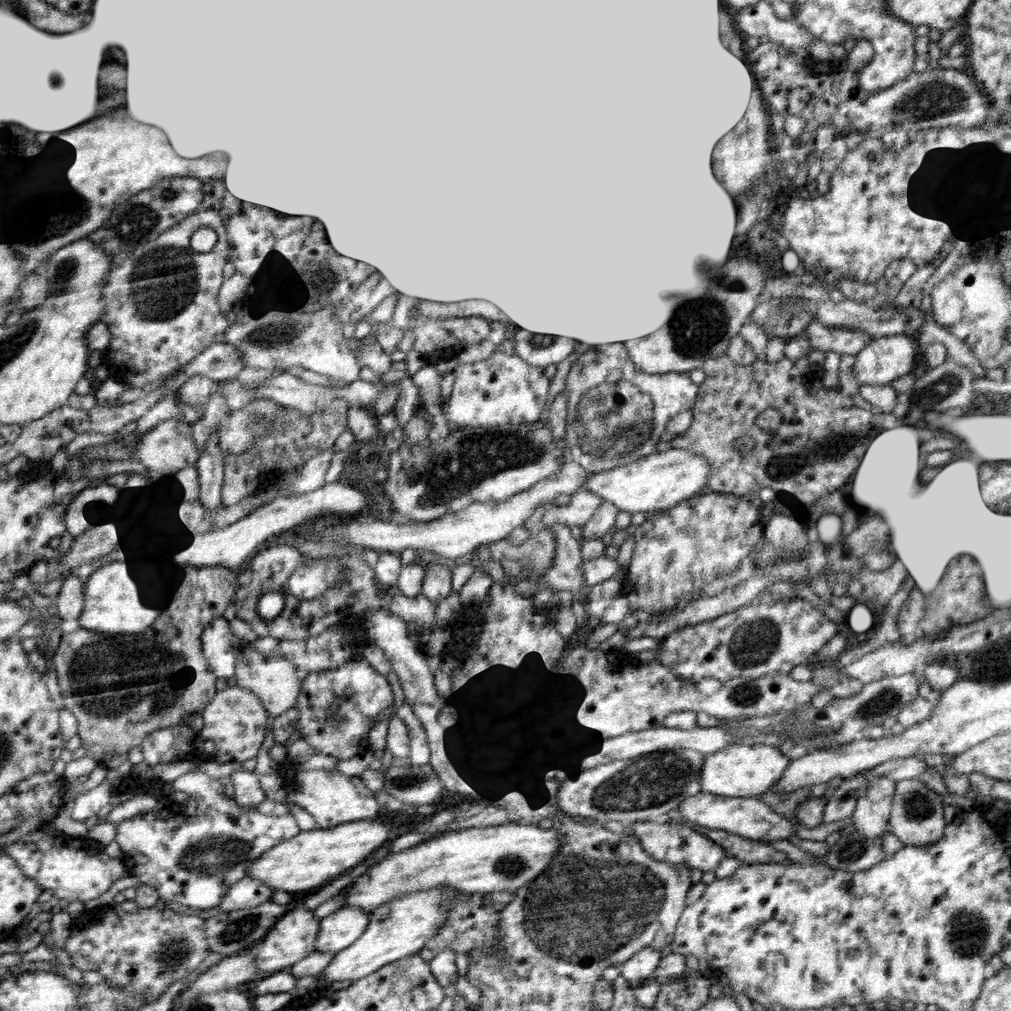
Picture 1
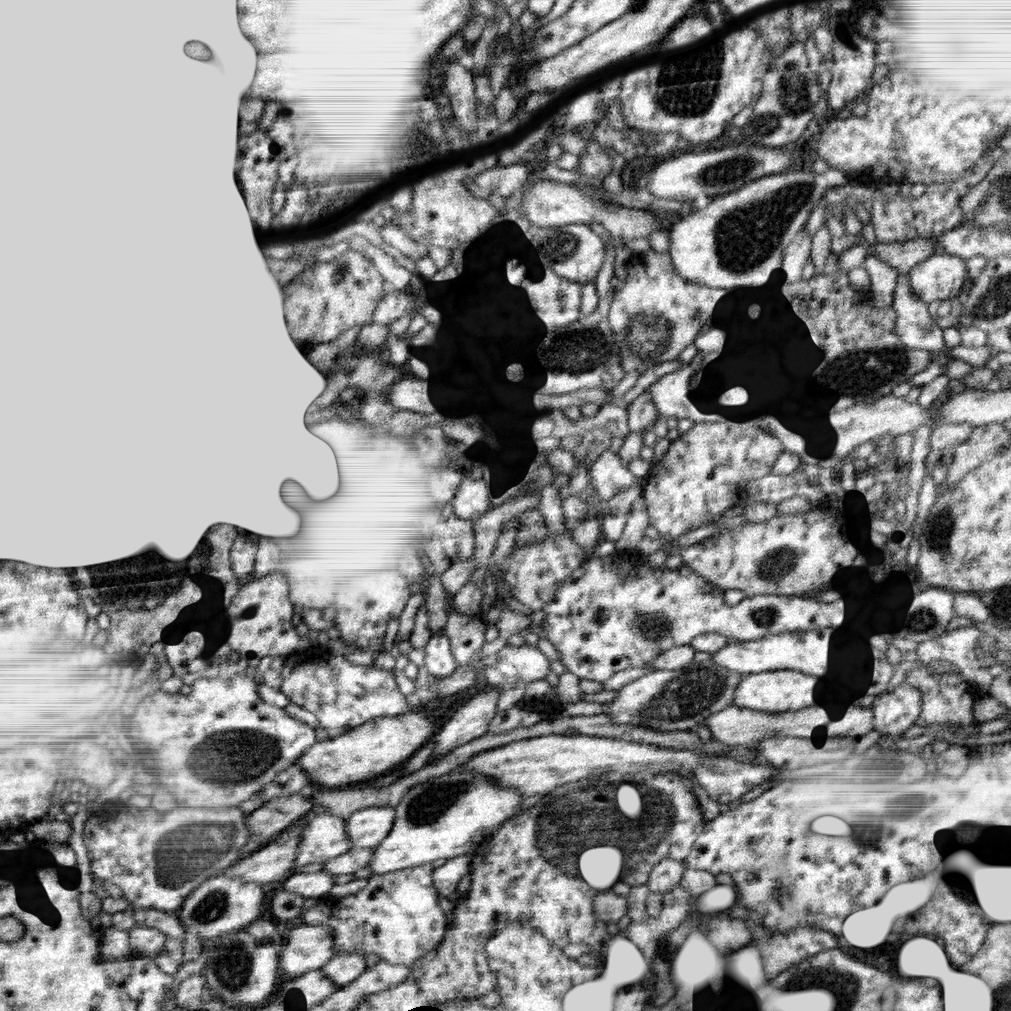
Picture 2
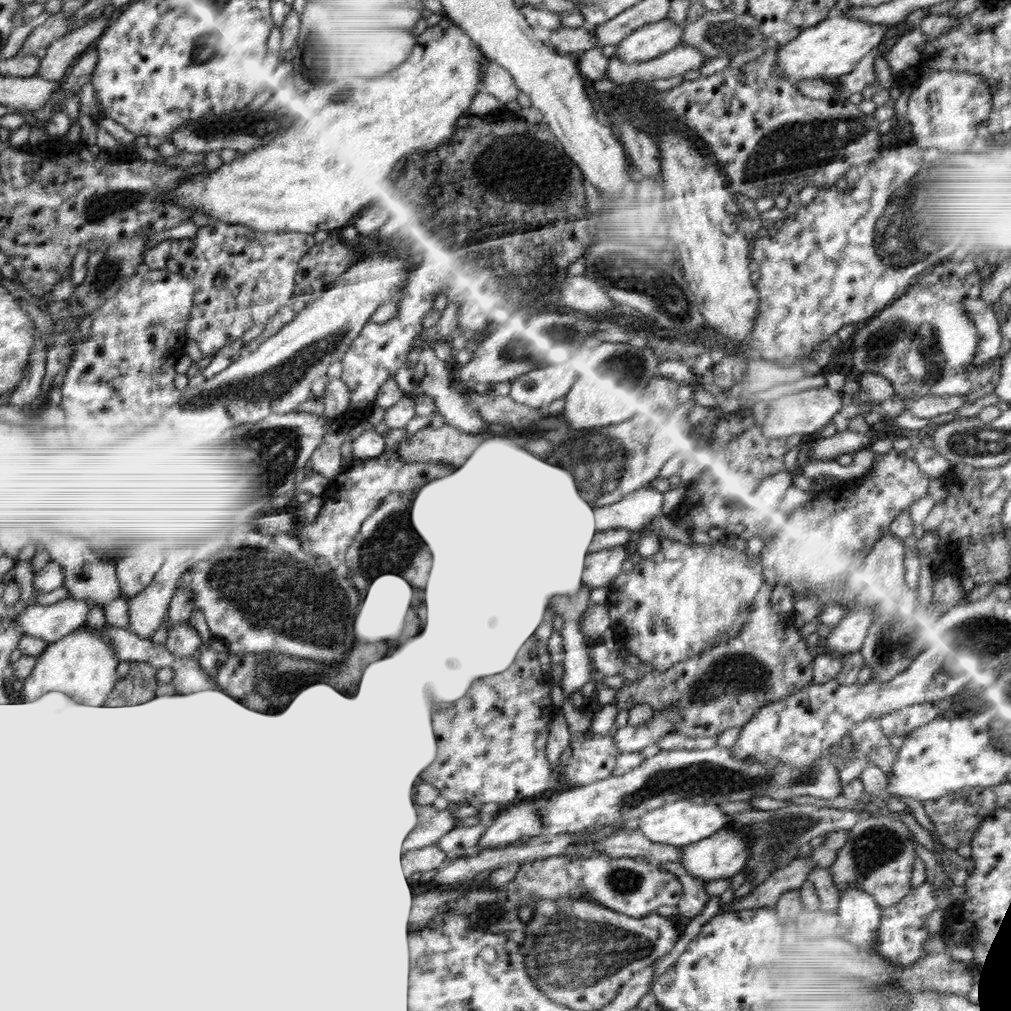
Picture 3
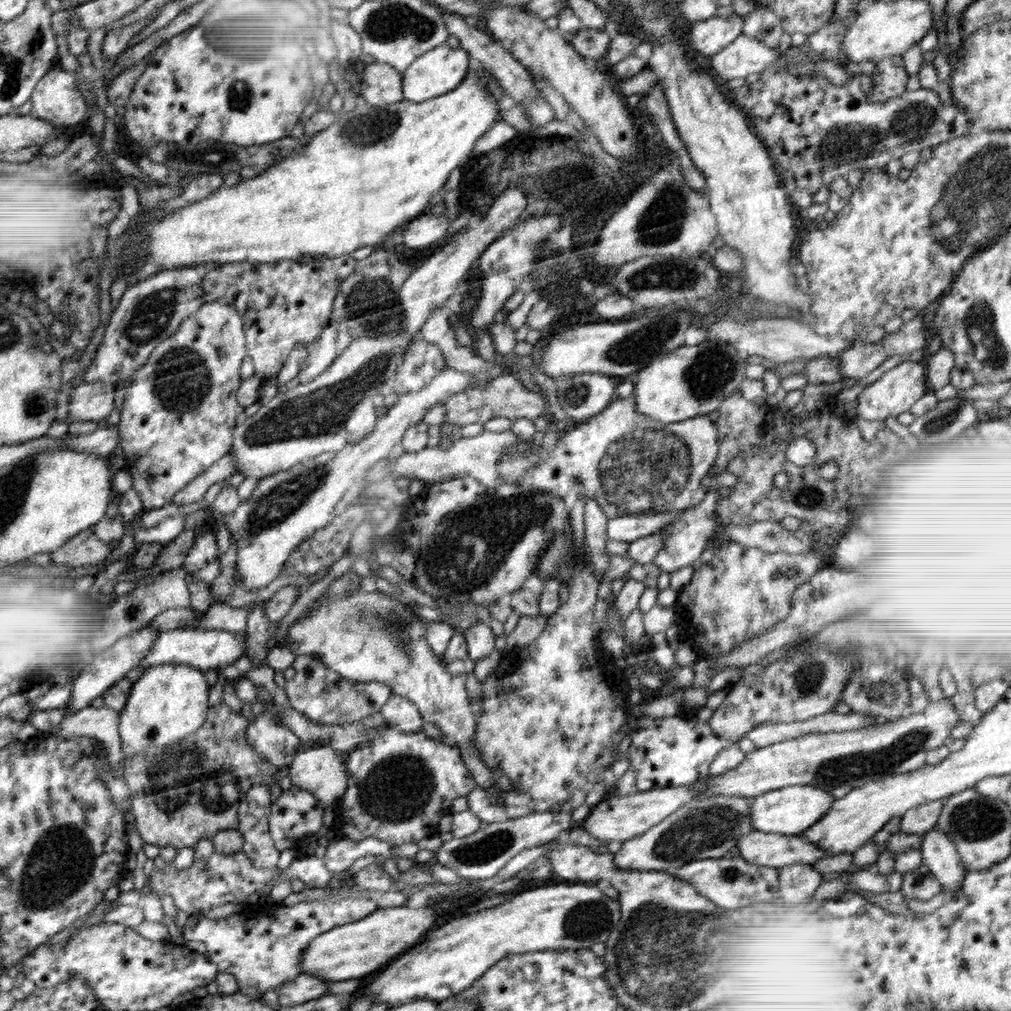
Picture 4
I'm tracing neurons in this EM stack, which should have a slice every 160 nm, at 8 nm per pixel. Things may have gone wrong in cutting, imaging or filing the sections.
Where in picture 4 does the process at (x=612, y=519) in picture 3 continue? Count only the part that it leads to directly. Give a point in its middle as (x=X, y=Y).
(x=629, y=528)

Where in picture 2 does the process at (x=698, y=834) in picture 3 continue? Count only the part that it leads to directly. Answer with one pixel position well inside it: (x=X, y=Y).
(x=780, y=691)

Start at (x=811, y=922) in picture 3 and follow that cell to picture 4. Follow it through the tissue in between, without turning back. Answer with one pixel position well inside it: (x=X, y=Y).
(x=920, y=884)

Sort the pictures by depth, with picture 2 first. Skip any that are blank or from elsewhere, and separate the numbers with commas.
2, 1, 4, 3

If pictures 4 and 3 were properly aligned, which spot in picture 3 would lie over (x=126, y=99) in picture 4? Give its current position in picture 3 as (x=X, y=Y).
(x=98, y=58)

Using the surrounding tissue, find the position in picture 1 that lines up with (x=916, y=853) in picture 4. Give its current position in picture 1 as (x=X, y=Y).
(x=842, y=829)

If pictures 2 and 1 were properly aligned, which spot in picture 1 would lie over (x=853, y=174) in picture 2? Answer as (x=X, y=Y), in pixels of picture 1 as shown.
(x=815, y=255)

